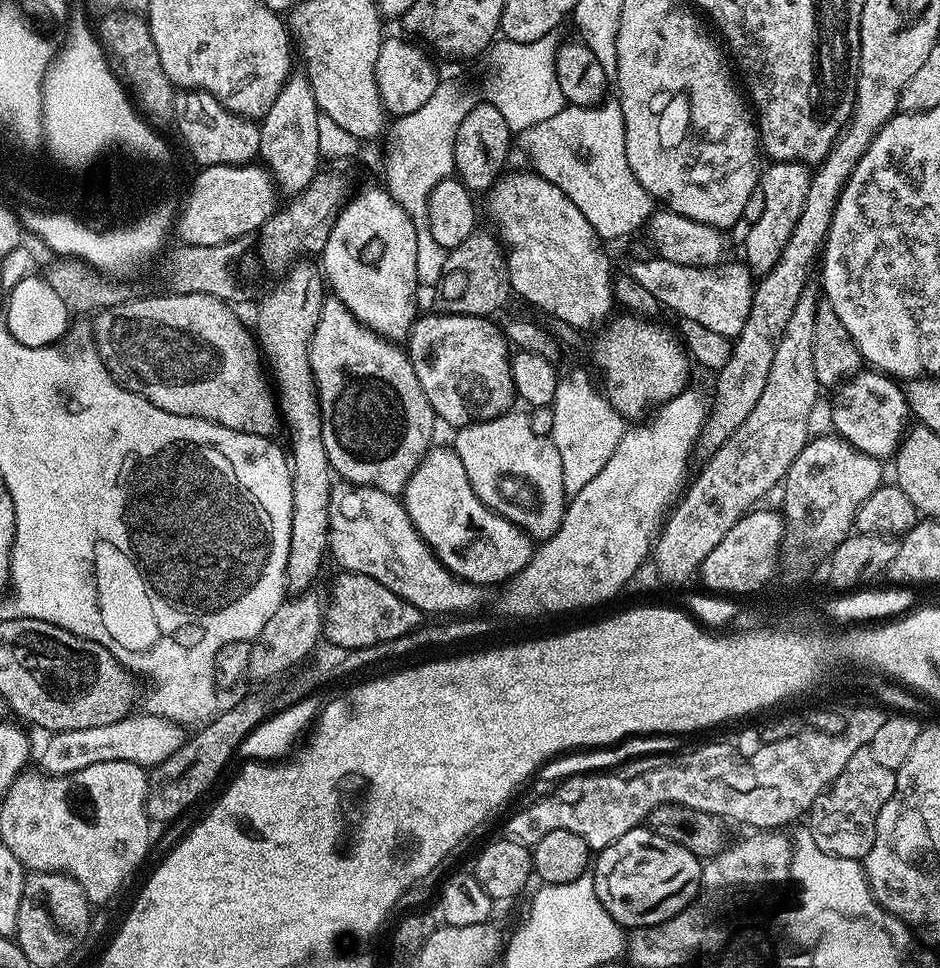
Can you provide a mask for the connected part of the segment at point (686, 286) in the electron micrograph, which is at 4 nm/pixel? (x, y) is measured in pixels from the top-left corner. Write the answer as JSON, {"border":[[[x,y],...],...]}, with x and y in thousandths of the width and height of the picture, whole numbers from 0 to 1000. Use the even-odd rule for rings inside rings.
{"border":[[[693,268],[686,273],[677,273],[670,277],[670,284],[681,291],[686,300],[691,300],[691,304],[696,304],[698,311],[710,321],[712,318],[713,321],[720,322],[720,327],[738,330],[744,336],[751,337],[752,340],[776,349],[782,349],[789,341],[789,337],[794,337],[794,329],[798,324],[800,315],[802,286],[790,272],[767,271],[761,277],[735,277],[734,275],[721,275],[712,269]]]}

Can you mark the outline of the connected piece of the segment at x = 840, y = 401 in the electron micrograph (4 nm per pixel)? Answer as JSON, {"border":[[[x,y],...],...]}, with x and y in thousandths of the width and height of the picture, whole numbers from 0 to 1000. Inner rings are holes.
{"border":[[[916,382],[893,398],[884,409],[888,449],[927,471],[952,472],[953,462],[967,441],[968,427],[963,402],[950,389],[931,382]]]}

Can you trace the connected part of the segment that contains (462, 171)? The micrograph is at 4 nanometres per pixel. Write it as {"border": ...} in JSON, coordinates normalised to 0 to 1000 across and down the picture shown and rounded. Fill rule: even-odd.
{"border":[[[531,106],[506,107],[497,113],[487,130],[483,147],[484,181],[503,200],[518,199],[528,185],[537,177],[540,156],[547,153],[547,134],[538,126],[536,113]]]}

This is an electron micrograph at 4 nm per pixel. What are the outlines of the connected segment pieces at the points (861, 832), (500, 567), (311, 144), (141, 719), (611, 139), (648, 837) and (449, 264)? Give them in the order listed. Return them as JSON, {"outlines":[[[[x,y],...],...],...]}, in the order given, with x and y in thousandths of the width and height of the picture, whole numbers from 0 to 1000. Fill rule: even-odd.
{"outlines":[[[[922,772],[914,773],[904,787],[900,787],[896,800],[891,800],[888,808],[857,840],[857,854],[862,862],[866,862],[870,878],[879,878],[879,882],[887,882],[891,886],[918,889],[926,882],[926,874],[930,874],[934,841],[938,833],[943,833],[947,820],[951,820],[952,811],[952,796],[938,791]]],[[[464,461],[456,466],[434,496],[428,520],[445,552],[449,552],[466,577],[491,599],[512,605],[532,605],[551,594],[564,581],[568,569],[566,555],[537,533],[518,525],[513,514],[504,510],[496,481],[491,481],[491,473],[487,473],[480,462]]],[[[315,72],[307,79],[296,101],[291,101],[291,110],[287,110],[285,117],[276,125],[276,164],[280,173],[289,179],[289,185],[299,199],[323,198],[337,178],[341,177],[343,162],[338,155],[338,124],[341,119],[327,77]]],[[[137,738],[126,746],[117,746],[117,750],[96,750],[91,754],[66,754],[54,757],[51,770],[47,773],[43,785],[46,796],[53,802],[73,802],[83,795],[91,795],[91,791],[100,791],[104,787],[143,787],[155,795],[167,789],[177,787],[191,772],[196,770],[198,756],[193,749],[171,740],[156,738]]],[[[644,106],[633,112],[611,112],[601,110],[589,122],[581,126],[572,126],[572,130],[556,133],[551,140],[551,153],[562,160],[568,177],[577,184],[589,188],[615,217],[619,217],[623,229],[632,233],[639,248],[650,250],[659,244],[668,244],[688,232],[696,218],[694,201],[683,193],[679,184],[674,184],[674,176],[670,176],[670,167],[666,167],[666,130],[662,122],[659,106]]],[[[682,853],[662,862],[649,874],[637,877],[635,884],[629,907],[636,932],[665,961],[709,952],[745,921],[747,888],[726,873],[702,865],[693,854]]],[[[514,236],[502,240],[500,246],[477,260],[473,282],[465,296],[467,321],[489,326],[523,326],[538,312],[545,301],[541,295],[540,269],[531,245]]]]}

